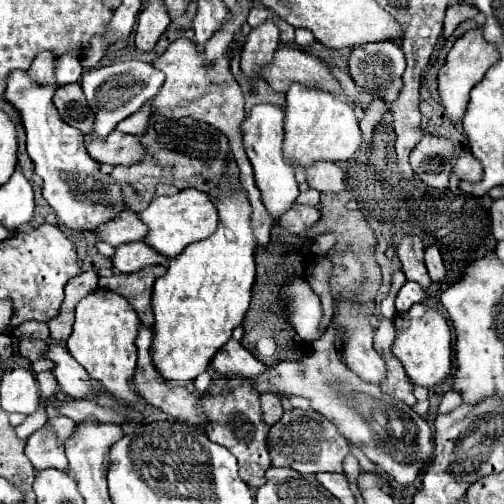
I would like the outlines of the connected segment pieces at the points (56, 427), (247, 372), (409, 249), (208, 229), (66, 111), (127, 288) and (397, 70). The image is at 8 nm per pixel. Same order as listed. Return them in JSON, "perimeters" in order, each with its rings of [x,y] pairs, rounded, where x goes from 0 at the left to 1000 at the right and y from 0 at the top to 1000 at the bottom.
{"perimeters":[[[[131,825],[99,829],[63,869],[52,877],[52,905],[71,933],[111,929],[135,937],[135,913],[127,897],[131,869],[147,857],[151,837]]],[[[452,675],[433,702],[421,714],[421,726],[433,742],[480,742],[492,750],[512,750],[520,746],[532,726],[524,726],[516,714],[508,714],[476,679],[468,675]]],[[[802,468],[790,484],[790,512],[798,520],[798,536],[810,556],[829,560],[841,575],[853,567],[853,548],[841,528],[841,484],[829,468]]],[[[369,373],[345,389],[310,389],[294,413],[278,421],[278,433],[294,448],[286,480],[333,512],[353,508],[373,484],[413,472],[433,448],[433,425],[421,389],[385,373]]],[[[159,163],[119,171],[107,187],[107,210],[131,246],[155,254],[167,270],[175,270],[183,262],[187,226],[179,218],[179,210],[171,206]]],[[[294,528],[260,544],[232,540],[218,550],[198,550],[196,571],[222,575],[254,591],[254,599],[274,619],[282,643],[294,647],[294,655],[302,655],[306,647],[306,619],[298,603],[302,571],[310,552],[325,548],[325,540],[329,540],[329,528]]],[[[762,79],[706,91],[690,127],[702,163],[738,190],[762,194],[774,206],[794,187],[806,123],[798,99],[782,83]]]]}

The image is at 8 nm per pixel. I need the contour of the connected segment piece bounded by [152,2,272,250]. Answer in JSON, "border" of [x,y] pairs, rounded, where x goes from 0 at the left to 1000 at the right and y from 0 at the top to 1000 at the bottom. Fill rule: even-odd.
{"border":[[[496,4],[480,8],[480,28],[476,32],[456,32],[456,40],[421,71],[421,79],[409,83],[409,103],[393,103],[389,87],[377,79],[349,79],[345,87],[333,91],[333,99],[306,123],[313,139],[329,147],[329,163],[317,175],[317,183],[302,194],[302,214],[306,230],[302,238],[353,238],[365,230],[401,238],[409,246],[429,250],[437,262],[452,270],[460,306],[476,329],[476,361],[484,377],[492,377],[492,397],[500,401],[500,444],[508,456],[508,496],[524,492],[536,476],[536,452],[540,452],[540,433],[532,433],[532,421],[524,417],[524,405],[516,401],[516,377],[508,377],[504,345],[500,345],[500,325],[492,321],[492,310],[480,294],[480,266],[476,266],[476,246],[488,234],[484,226],[484,194],[480,179],[468,163],[468,155],[456,143],[456,127],[448,115],[452,91],[464,79],[464,67],[476,63],[476,52],[488,44],[488,32],[496,24]],[[405,119],[421,119],[421,131],[409,131]]]}

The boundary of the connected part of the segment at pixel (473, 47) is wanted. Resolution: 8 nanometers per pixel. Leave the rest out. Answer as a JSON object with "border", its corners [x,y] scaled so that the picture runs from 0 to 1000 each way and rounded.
{"border":[[[940,56],[940,60],[929,60],[925,67],[917,67],[897,99],[889,103],[889,115],[885,115],[885,127],[873,135],[869,143],[869,179],[873,179],[873,194],[877,194],[877,206],[885,214],[885,230],[905,246],[905,254],[913,254],[913,238],[925,222],[925,206],[929,206],[929,187],[933,179],[960,155],[964,139],[984,127],[992,115],[992,103],[984,99],[984,87],[972,87],[960,79],[960,67],[956,67],[956,56]]]}

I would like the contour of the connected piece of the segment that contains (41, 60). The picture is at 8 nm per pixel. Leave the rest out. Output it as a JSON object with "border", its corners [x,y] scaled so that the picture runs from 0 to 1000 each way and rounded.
{"border":[[[83,103],[67,115],[63,131],[56,135],[56,147],[63,147],[63,155],[71,155],[71,163],[95,167],[103,171],[111,163],[107,155],[107,107],[103,103]]]}

